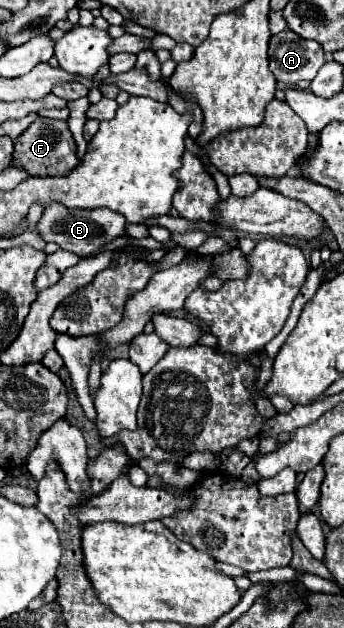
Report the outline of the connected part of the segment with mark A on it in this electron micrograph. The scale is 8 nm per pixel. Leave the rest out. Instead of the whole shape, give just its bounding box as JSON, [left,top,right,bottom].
[269,29,325,85]

